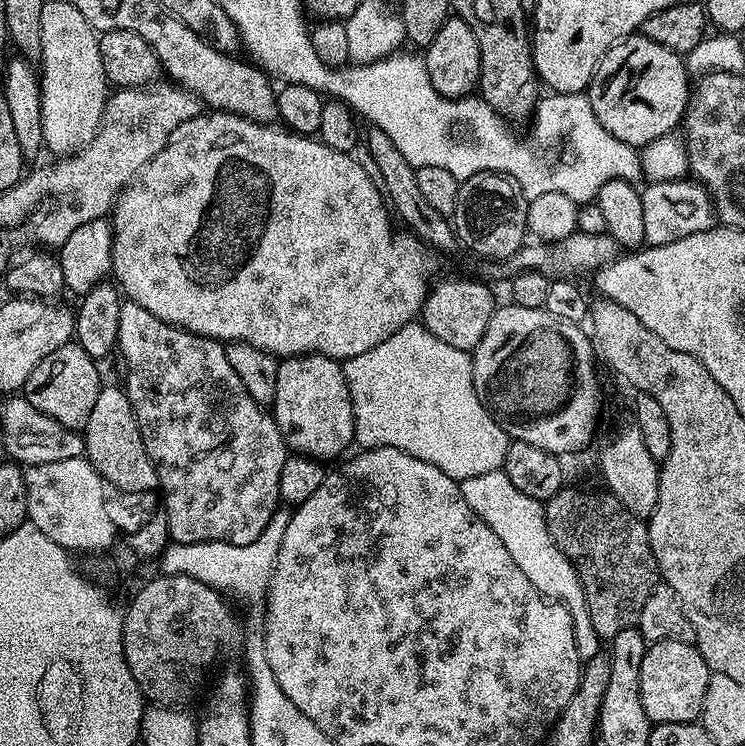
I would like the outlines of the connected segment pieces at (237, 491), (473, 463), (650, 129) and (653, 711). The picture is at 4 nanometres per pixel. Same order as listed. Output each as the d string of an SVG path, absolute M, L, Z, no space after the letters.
M125 299L118 314L116 348L118 356L120 352L121 358L124 359L122 387L127 392L130 406L136 415L138 430L142 434L142 446L146 446L146 454L156 471L159 491L164 491L162 514L168 519L169 537L178 543L226 542L234 546L246 546L246 542L254 542L254 538L258 538L258 534L266 530L266 522L270 522L270 518L278 511L278 505L281 503L278 478L282 475L282 466L289 458L290 449L285 444L271 411L265 405L254 402L254 398L250 398L246 386L242 386L242 378L238 378L234 366L226 362L225 345L221 341L211 340L209 336L199 336L170 322L162 322L162 318L154 318L150 310L142 310L142 306L138 306L133 300Z
M413 322L402 326L402 330L390 334L390 338L386 338L386 342L378 342L378 346L374 346L374 350L366 350L366 354L358 354L354 358L343 361L342 367L350 390L350 402L354 410L355 443L360 444L361 449L393 448L394 450L402 450L406 454L414 454L414 458L422 458L422 462L430 462L430 466L438 466L438 470L442 470L442 474L447 476L457 475L456 463L464 464L463 478L478 478L478 474L490 474L503 469L510 438L500 429L498 422L485 410L484 403L478 398L472 377L471 355L462 350L454 350L454 346L449 346L447 342L434 338L434 334L425 330L423 323Z
M633 34L626 40L615 44L602 59L594 74L592 83L586 89L586 95L598 122L618 142L626 142L633 146L643 146L654 142L654 138L662 138L662 134L673 131L683 121L688 110L690 99L690 73L685 57L674 50L666 50L666 46L658 46L658 42L650 42L650 38Z
M657 640L649 643L642 658L640 679L642 710L646 710L646 718L652 721L653 725L699 721L709 675L709 666L695 644L673 640Z

